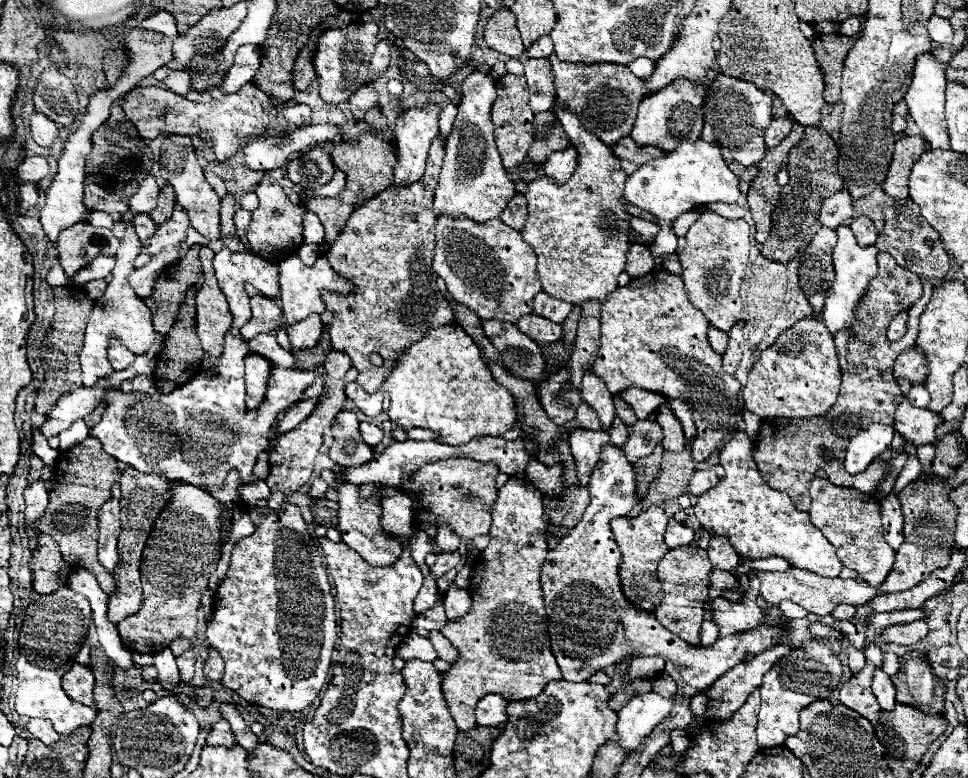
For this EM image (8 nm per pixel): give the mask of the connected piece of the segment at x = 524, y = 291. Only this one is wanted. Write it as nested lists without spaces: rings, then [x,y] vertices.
[[[438,218],[432,268],[446,282],[452,298],[474,310],[480,320],[496,318],[514,324],[520,316],[532,312],[532,300],[542,290],[534,250],[518,230],[506,226],[500,218],[484,224],[468,218]]]

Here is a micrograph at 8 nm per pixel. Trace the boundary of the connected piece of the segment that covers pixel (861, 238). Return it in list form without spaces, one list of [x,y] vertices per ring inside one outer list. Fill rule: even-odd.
[[[858,216],[858,218],[852,220],[850,228],[852,228],[852,232],[854,232],[854,236],[856,236],[860,246],[870,246],[870,244],[876,242],[878,230],[876,230],[876,226],[874,226],[874,222],[870,218]]]

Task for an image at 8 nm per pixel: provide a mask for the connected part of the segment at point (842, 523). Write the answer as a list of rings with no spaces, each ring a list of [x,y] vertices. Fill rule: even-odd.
[[[826,478],[812,480],[810,496],[812,496],[812,508],[810,508],[812,524],[818,526],[824,532],[824,536],[832,542],[832,546],[838,552],[838,560],[846,568],[856,570],[868,584],[872,586],[882,584],[882,580],[888,576],[894,564],[894,550],[884,540],[878,500],[854,488],[834,486]]]

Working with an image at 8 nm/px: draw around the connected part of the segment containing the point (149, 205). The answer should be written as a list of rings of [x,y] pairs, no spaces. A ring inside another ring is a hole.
[[[148,174],[148,176],[142,180],[138,192],[128,200],[130,210],[132,210],[134,214],[142,214],[142,212],[150,214],[150,212],[156,208],[156,204],[158,204],[158,192],[160,192],[160,188],[158,188],[158,184],[156,184],[156,178],[154,178],[152,174]]]

